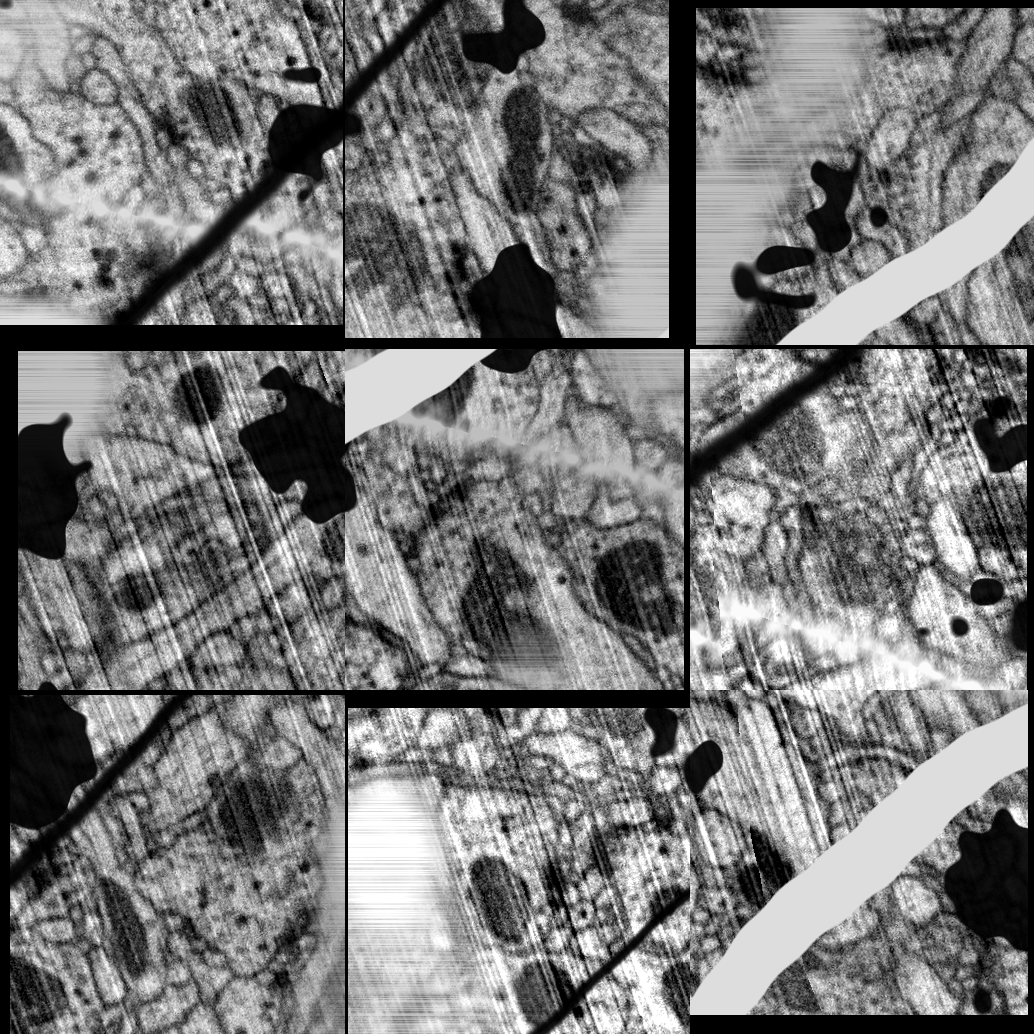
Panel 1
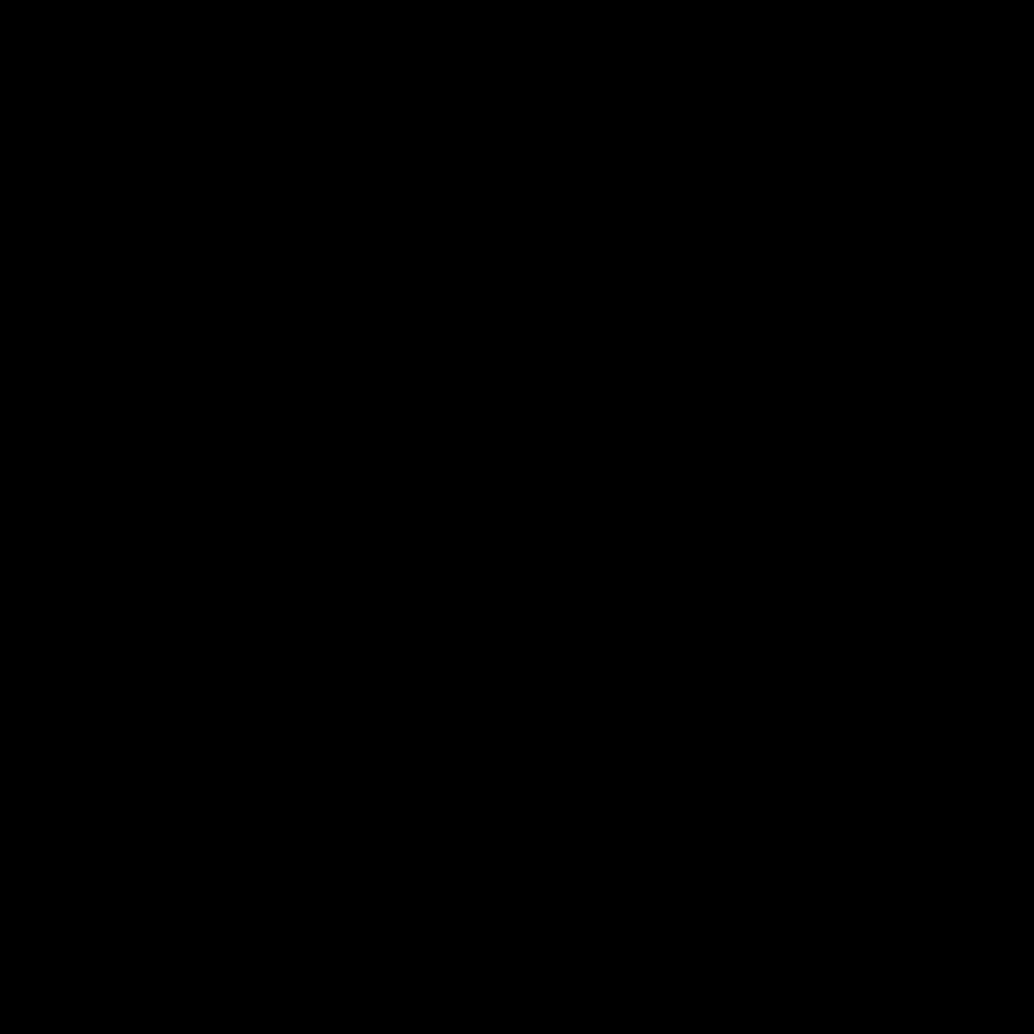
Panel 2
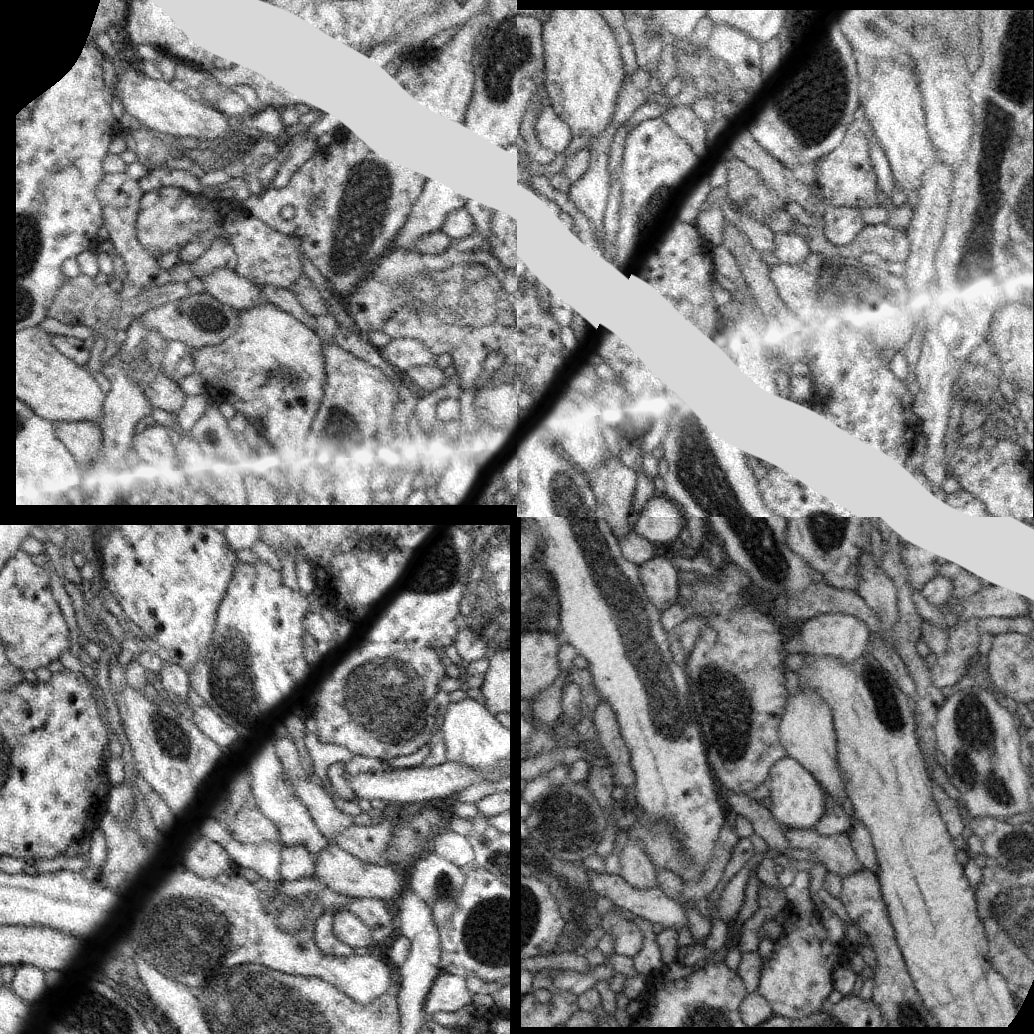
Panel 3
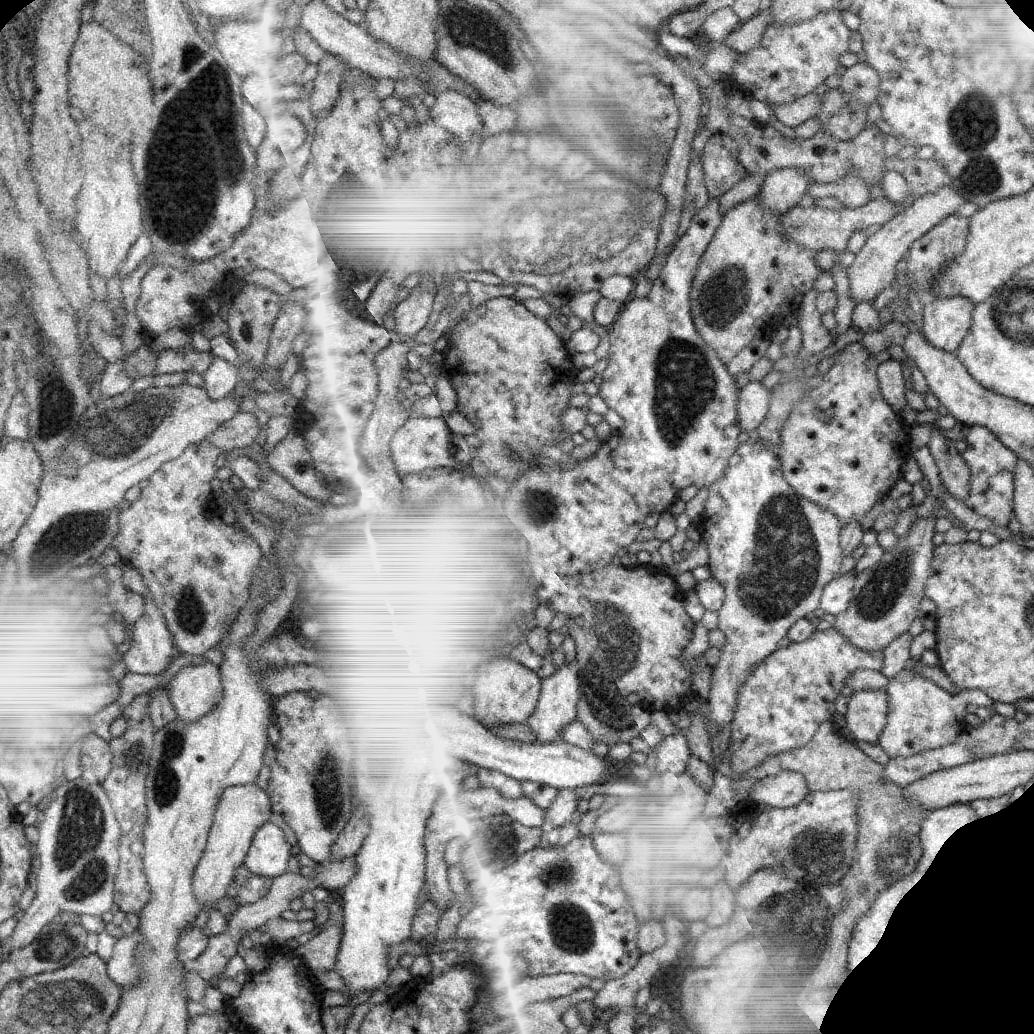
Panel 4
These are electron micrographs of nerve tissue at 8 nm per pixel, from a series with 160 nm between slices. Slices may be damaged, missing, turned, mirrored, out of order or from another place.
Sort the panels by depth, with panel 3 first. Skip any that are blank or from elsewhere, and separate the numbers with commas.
3, 4, 1

